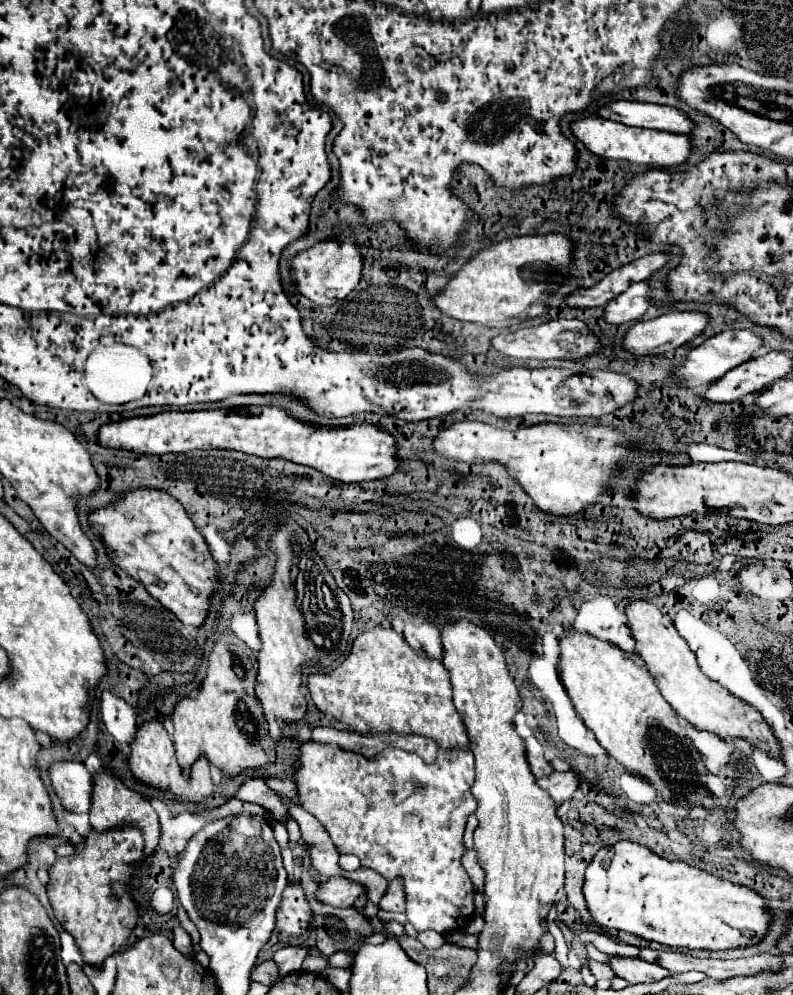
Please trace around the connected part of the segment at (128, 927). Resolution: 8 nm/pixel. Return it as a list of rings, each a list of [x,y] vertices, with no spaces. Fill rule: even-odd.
[[[114,828],[114,832],[90,830],[82,846],[74,846],[70,856],[58,856],[48,870],[48,898],[64,930],[68,930],[82,952],[84,964],[98,966],[102,960],[122,948],[132,934],[140,906],[134,900],[134,882],[146,856],[142,856],[142,832],[138,828]],[[126,880],[130,886],[124,896],[114,896],[112,884]]]

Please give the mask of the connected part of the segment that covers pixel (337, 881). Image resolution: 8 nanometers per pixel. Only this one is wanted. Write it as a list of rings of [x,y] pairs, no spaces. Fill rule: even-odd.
[[[334,876],[320,886],[318,900],[338,908],[348,908],[348,906],[354,906],[354,900],[364,894],[368,894],[368,890],[360,882],[348,880],[344,876]]]

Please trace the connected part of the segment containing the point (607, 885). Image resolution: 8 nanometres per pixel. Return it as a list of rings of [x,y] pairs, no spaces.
[[[620,840],[594,854],[586,868],[582,892],[586,898],[586,908],[592,914],[594,922],[606,928],[624,930],[646,940],[660,942],[670,948],[728,950],[736,946],[748,946],[764,936],[770,922],[766,904],[752,890],[710,876],[708,872],[702,872],[700,868],[688,866],[684,862],[670,862],[654,854],[650,848],[630,840]]]

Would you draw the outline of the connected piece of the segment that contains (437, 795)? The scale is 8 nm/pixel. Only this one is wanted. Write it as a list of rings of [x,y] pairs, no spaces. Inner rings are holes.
[[[304,742],[298,752],[298,764],[294,766],[298,804],[326,828],[338,854],[358,856],[362,866],[376,870],[386,880],[402,878],[406,916],[418,932],[434,930],[438,934],[448,934],[462,928],[466,918],[474,912],[474,886],[460,864],[464,854],[464,826],[468,816],[476,810],[476,800],[470,792],[474,782],[472,752],[438,752],[434,764],[424,764],[418,754],[400,748],[386,748],[374,760],[344,750],[338,744],[324,742]]]

